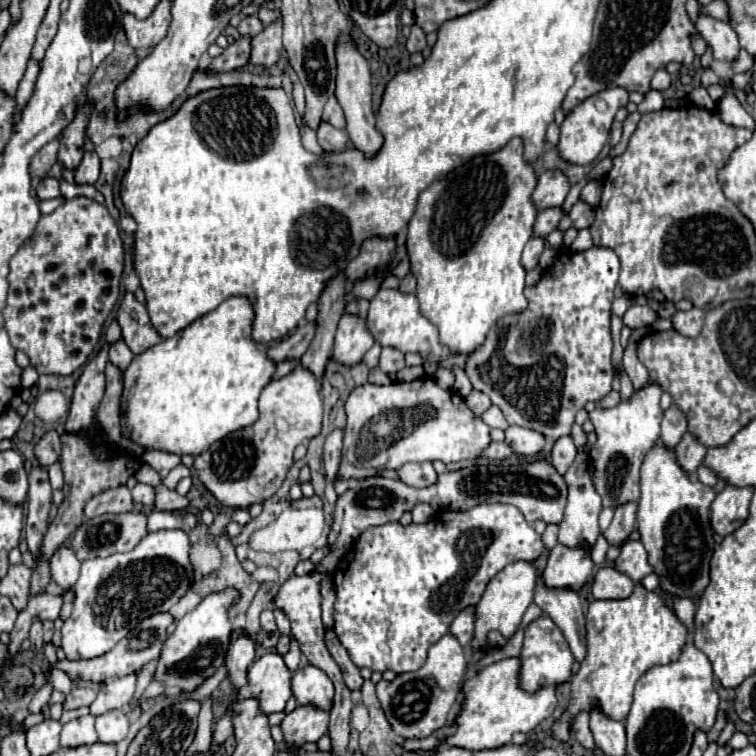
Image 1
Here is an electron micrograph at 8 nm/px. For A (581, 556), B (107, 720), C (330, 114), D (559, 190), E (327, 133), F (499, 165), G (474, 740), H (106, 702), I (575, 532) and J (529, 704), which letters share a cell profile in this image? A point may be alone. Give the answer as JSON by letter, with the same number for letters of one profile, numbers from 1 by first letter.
{"A":1,"B":2,"C":3,"D":4,"E":5,"F":6,"G":7,"H":8,"I":9,"J":7}

